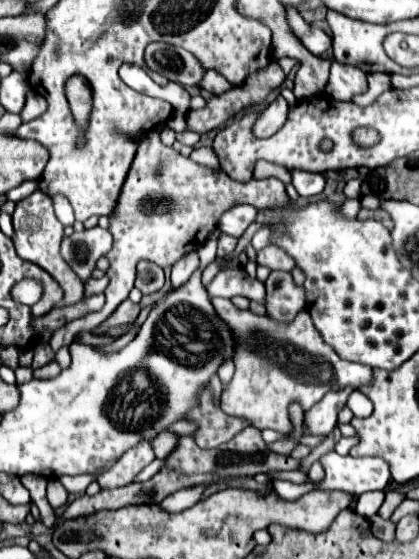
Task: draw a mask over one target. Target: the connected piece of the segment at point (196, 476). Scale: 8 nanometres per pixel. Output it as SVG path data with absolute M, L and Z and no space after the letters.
M246 428L240 434L236 434L236 438L232 438L230 442L226 442L224 446L212 448L212 450L202 450L196 446L196 442L192 440L192 436L182 436L178 442L178 448L166 458L166 466L154 474L150 480L146 482L130 482L126 486L118 486L112 490L100 490L94 496L80 496L76 498L70 506L66 506L66 512L62 514L62 520L68 518L78 518L78 516L88 516L94 514L96 510L116 510L122 506L130 506L130 504L160 504L166 496L170 496L172 492L178 492L182 488L190 488L196 484L204 484L204 482L214 482L220 478L230 478L230 476L256 476L260 472L272 472L272 470L296 470L300 466L298 460L290 458L290 456L278 456L266 450L266 444L260 436L258 428Z

